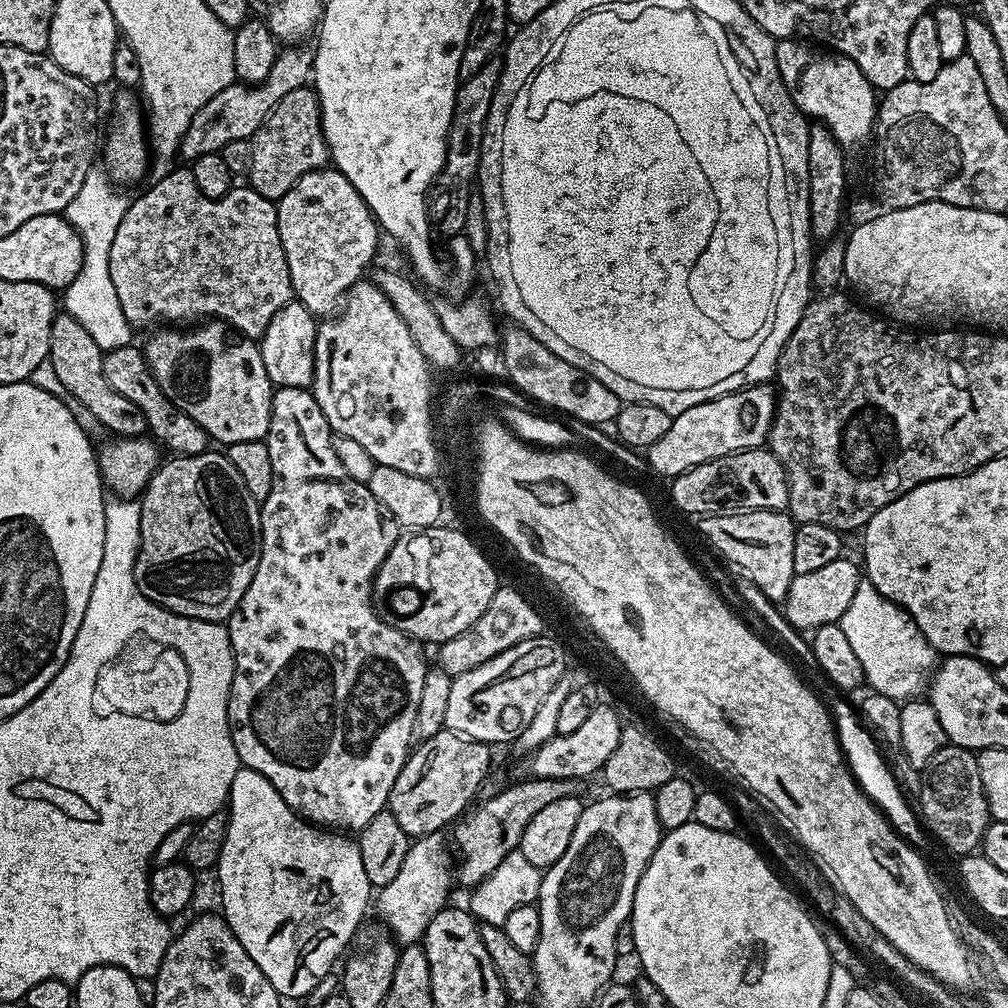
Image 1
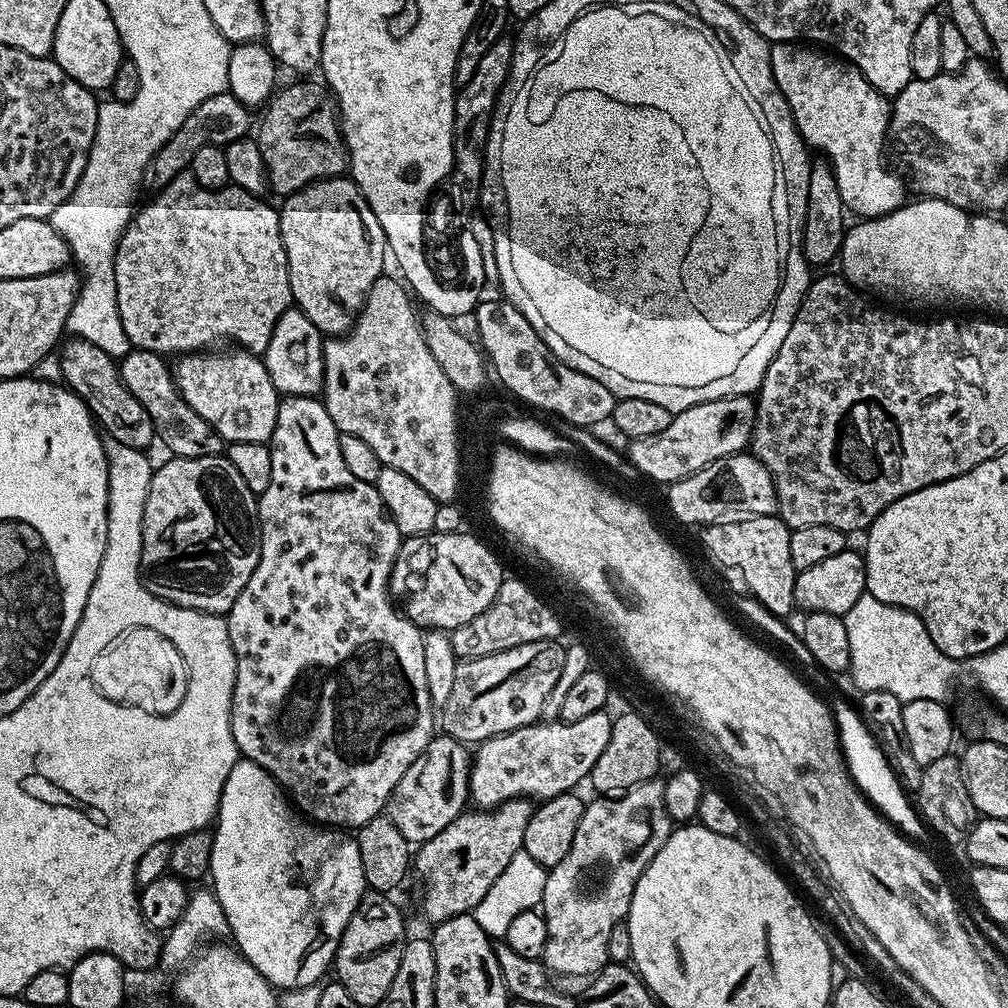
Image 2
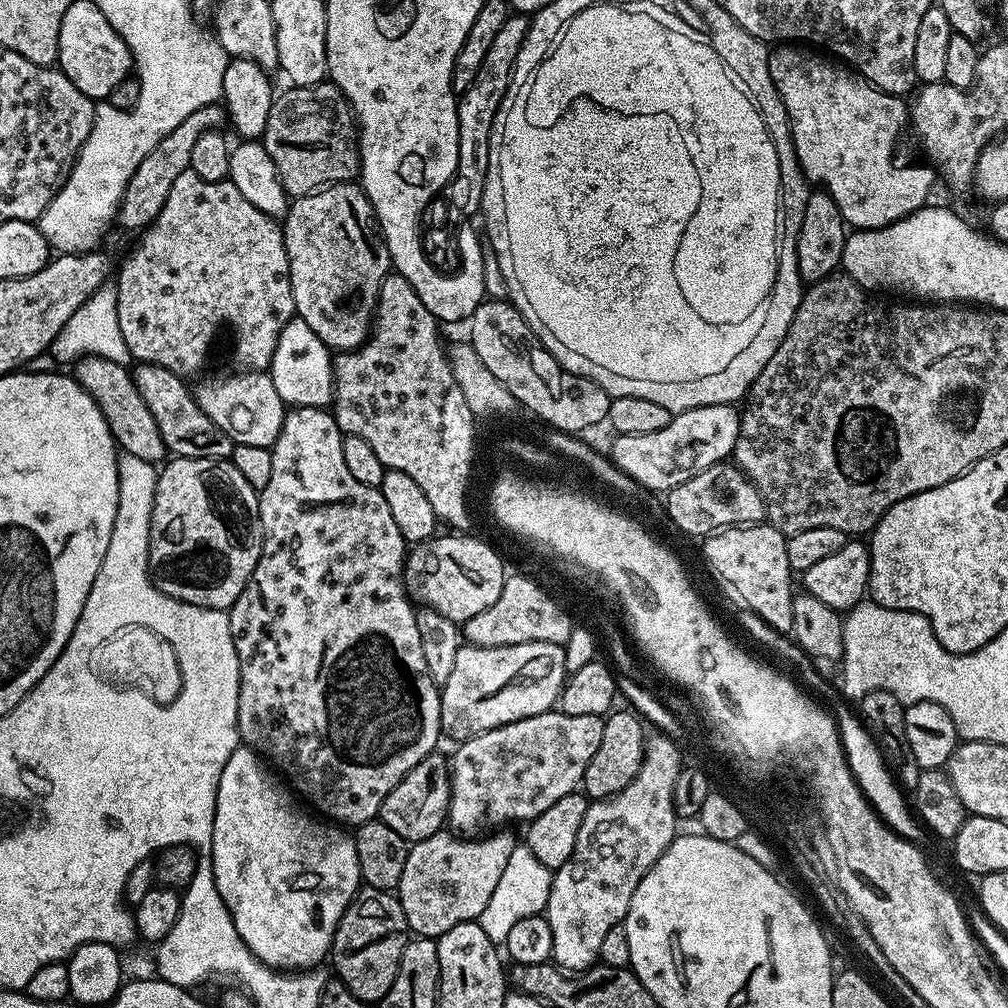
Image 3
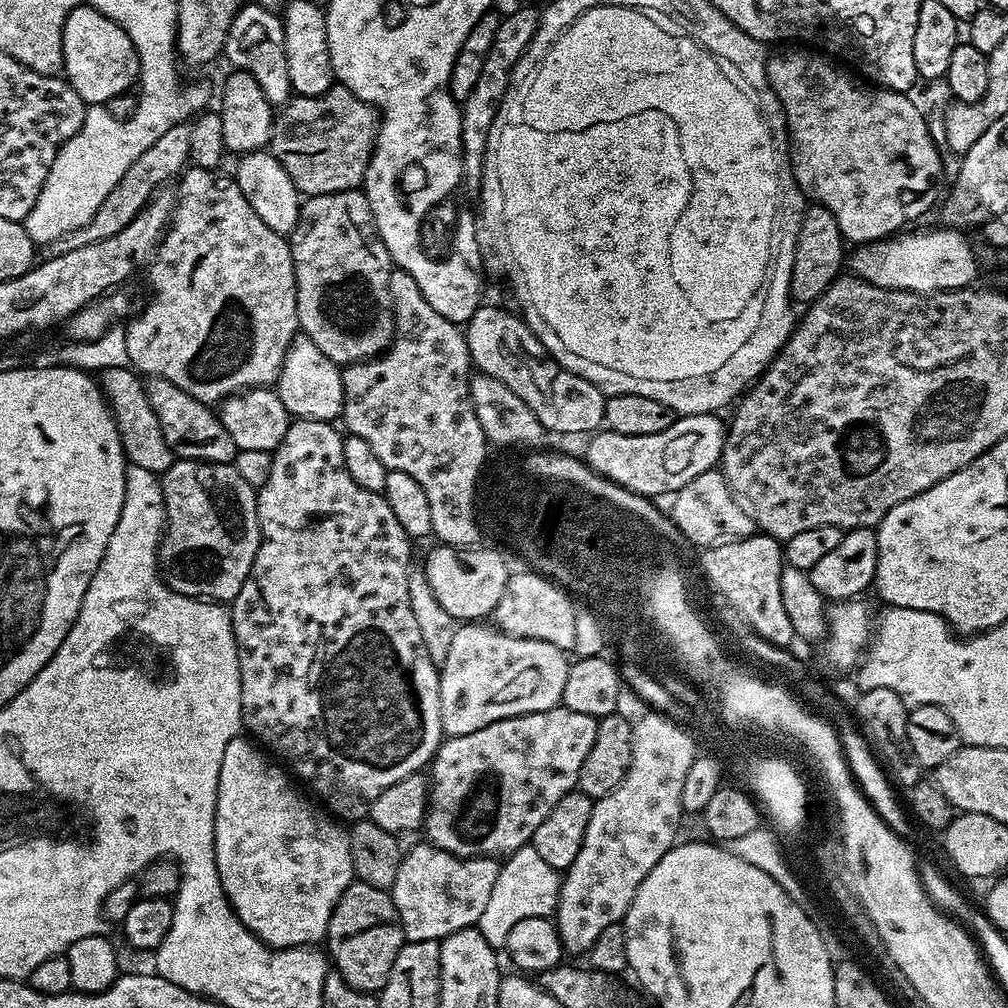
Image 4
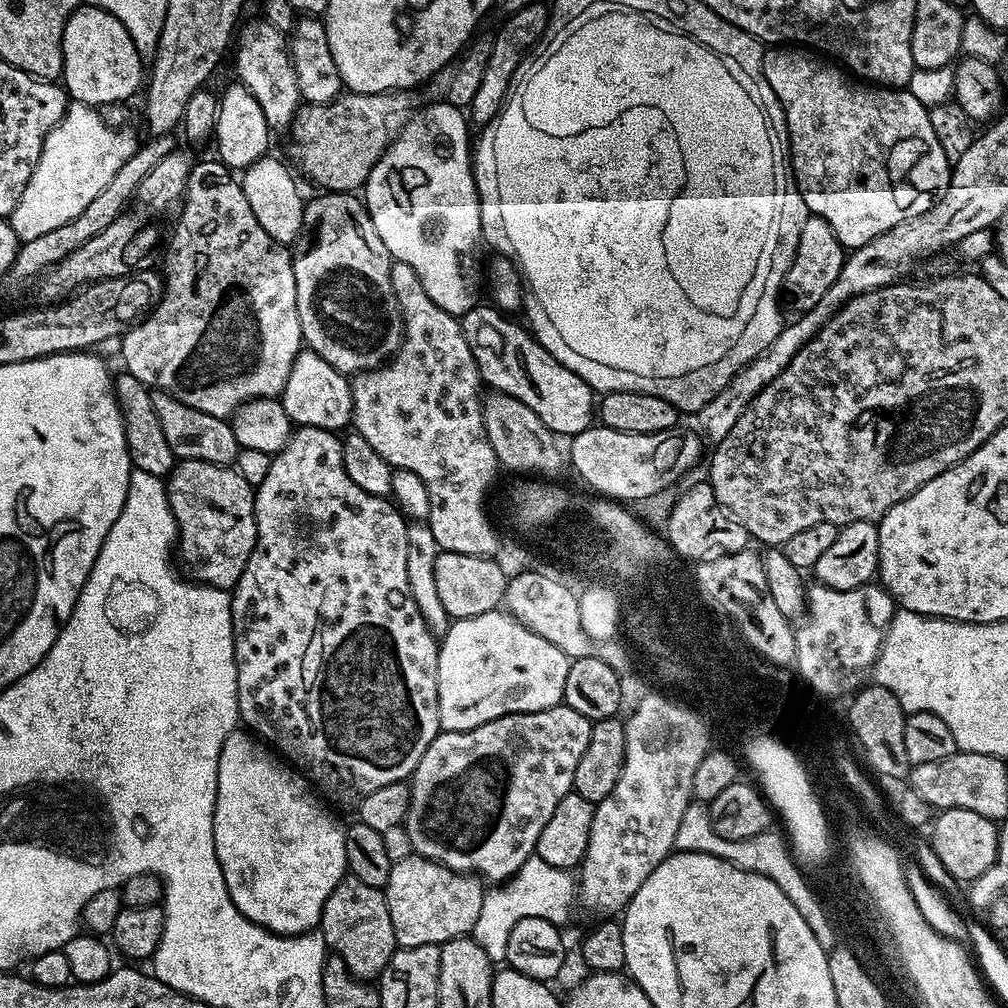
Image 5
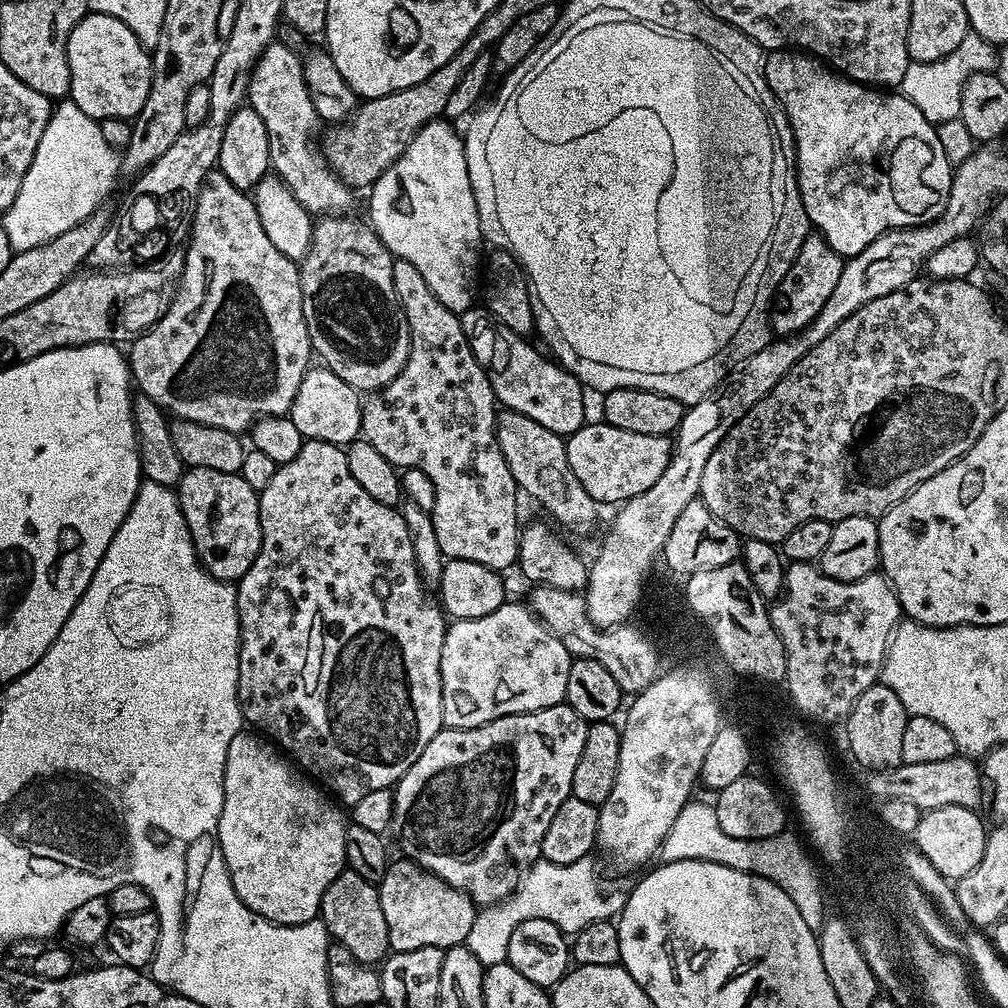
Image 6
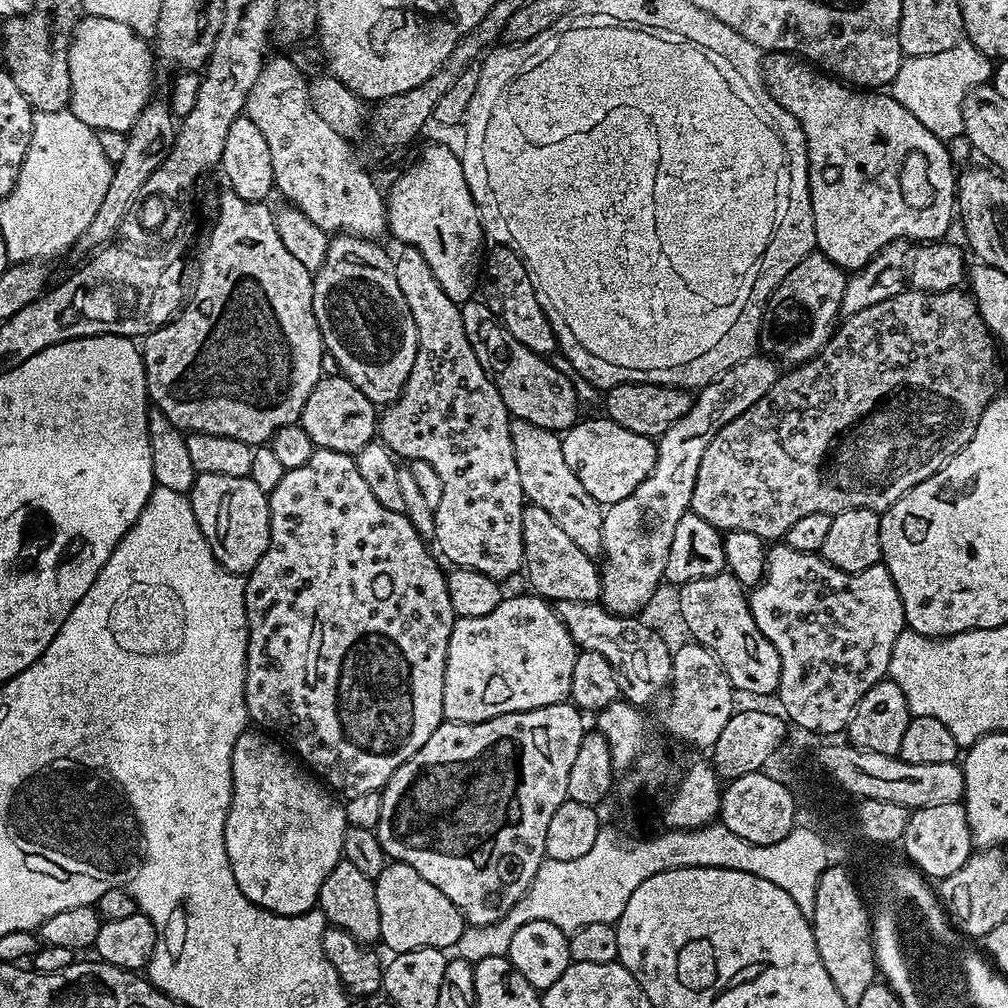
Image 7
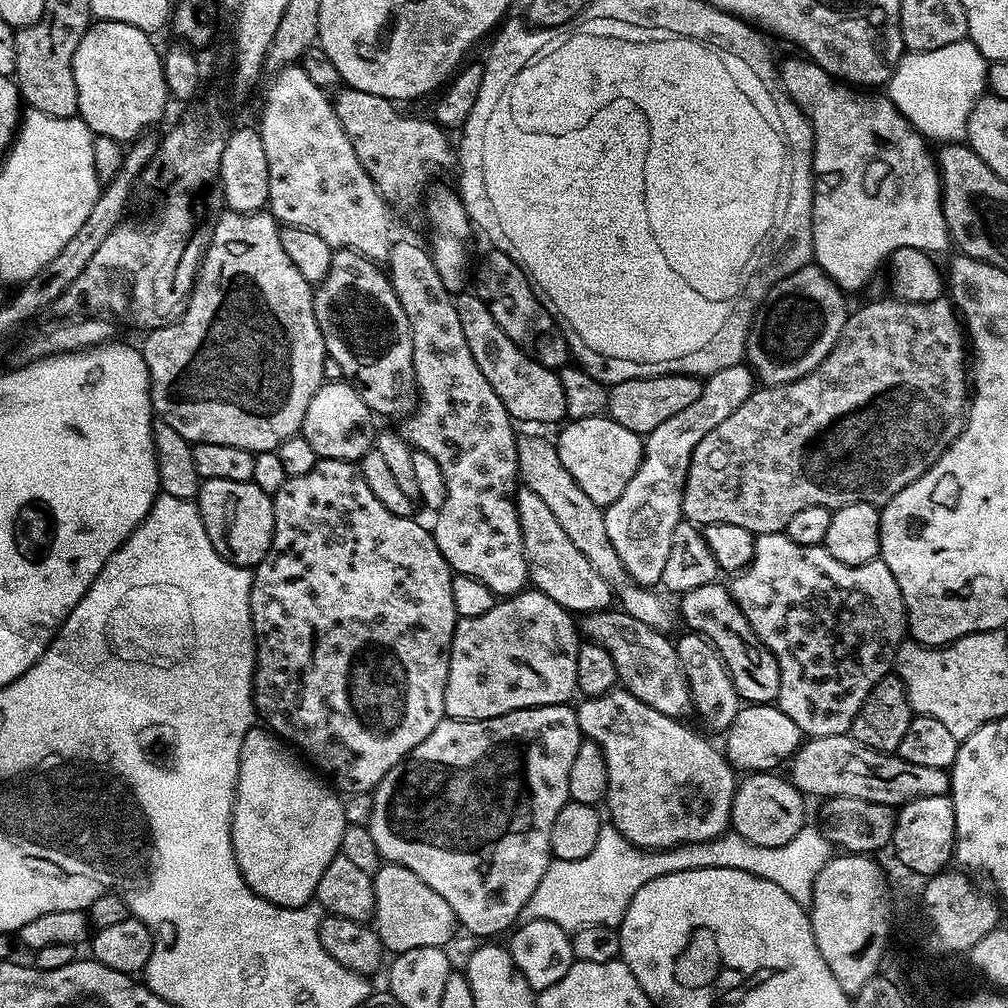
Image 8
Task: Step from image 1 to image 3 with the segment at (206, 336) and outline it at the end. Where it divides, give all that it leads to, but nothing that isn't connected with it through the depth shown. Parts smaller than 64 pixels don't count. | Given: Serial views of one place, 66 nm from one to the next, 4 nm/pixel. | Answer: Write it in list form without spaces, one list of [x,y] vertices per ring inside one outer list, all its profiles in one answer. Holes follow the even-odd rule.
[[[267,371],[224,374],[221,380],[195,385],[194,395],[210,422],[221,428],[233,444],[271,448],[282,430],[286,405],[278,398],[278,390],[274,390],[274,382]]]

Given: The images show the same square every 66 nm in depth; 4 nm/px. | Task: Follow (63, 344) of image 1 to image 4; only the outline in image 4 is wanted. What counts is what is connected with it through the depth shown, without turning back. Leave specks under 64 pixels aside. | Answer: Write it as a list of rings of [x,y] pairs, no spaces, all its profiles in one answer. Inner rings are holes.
[[[126,367],[101,371],[98,383],[108,407],[112,409],[112,416],[116,419],[116,429],[124,447],[125,461],[157,474],[170,470],[174,457],[170,446],[166,446],[166,438],[162,438],[158,414],[154,414],[154,409],[150,407],[145,381],[131,367]]]

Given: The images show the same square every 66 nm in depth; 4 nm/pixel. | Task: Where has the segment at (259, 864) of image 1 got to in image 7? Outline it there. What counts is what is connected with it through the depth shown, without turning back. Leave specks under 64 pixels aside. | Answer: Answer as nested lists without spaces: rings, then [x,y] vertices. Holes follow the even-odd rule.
[[[245,730],[234,742],[232,797],[224,823],[224,845],[234,870],[234,882],[238,882],[238,890],[252,904],[279,916],[300,916],[313,911],[322,882],[326,882],[330,870],[343,857],[344,832],[349,827],[344,804],[279,739],[264,730]]]

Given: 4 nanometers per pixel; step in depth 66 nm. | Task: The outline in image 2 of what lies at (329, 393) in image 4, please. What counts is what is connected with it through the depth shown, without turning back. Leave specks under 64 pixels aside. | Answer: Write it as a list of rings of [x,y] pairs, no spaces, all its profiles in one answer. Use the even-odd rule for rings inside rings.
[[[288,308],[282,318],[278,318],[274,334],[270,334],[270,342],[262,354],[270,382],[274,382],[277,393],[284,396],[321,395],[324,386],[324,341],[325,337],[316,329],[314,322],[306,318],[301,308]]]

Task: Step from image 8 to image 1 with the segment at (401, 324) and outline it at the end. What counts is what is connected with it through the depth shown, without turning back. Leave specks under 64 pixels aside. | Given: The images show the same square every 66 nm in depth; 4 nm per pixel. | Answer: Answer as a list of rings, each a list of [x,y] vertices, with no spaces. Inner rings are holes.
[[[325,166],[302,174],[281,200],[275,201],[278,218],[278,238],[282,238],[282,250],[286,254],[286,266],[290,270],[290,282],[295,299],[304,304],[317,318],[327,318],[341,307],[350,289],[369,271],[368,263],[376,256],[380,244],[381,229],[376,217],[366,206],[362,194],[339,172],[335,166]]]

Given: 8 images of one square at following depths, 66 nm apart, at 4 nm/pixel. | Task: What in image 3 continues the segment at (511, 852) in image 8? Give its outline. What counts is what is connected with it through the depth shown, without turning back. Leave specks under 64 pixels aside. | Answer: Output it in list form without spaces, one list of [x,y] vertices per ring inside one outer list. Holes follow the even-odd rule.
[[[549,710],[463,741],[450,756],[451,796],[446,820],[451,831],[464,838],[479,838],[512,826],[508,824],[515,820],[533,820],[558,798],[577,791],[594,750],[602,742],[603,725],[599,716]]]

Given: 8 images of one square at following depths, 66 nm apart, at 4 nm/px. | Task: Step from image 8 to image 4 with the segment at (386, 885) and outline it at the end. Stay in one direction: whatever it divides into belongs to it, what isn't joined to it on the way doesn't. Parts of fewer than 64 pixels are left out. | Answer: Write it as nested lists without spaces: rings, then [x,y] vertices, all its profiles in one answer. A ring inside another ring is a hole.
[[[427,842],[414,845],[409,852],[407,849],[400,857],[398,878],[394,878],[394,886],[390,889],[405,941],[442,941],[458,930],[479,925],[482,910],[486,910],[490,894],[494,891],[494,882],[498,882],[500,866],[501,861],[490,856],[455,856]]]

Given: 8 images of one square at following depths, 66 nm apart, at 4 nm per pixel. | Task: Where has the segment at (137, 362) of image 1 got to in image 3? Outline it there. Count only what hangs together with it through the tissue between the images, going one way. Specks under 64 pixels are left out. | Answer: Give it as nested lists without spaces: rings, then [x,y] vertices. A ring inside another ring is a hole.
[[[137,363],[135,367],[131,369],[134,386],[138,386],[138,394],[142,394],[150,414],[154,414],[154,422],[158,422],[158,434],[173,457],[203,460],[226,460],[231,457],[232,439],[214,422],[210,422],[208,415],[198,406],[193,389],[184,385],[187,384],[185,377],[157,364]]]

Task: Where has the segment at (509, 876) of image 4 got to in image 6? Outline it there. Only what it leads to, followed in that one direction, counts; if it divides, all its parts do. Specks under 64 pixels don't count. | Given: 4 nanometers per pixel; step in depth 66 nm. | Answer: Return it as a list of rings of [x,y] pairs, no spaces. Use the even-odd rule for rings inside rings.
[[[586,855],[578,858],[578,862],[569,864],[555,864],[543,858],[537,860],[506,899],[477,911],[474,926],[470,926],[466,941],[470,954],[474,954],[474,958],[478,958],[478,962],[485,966],[505,963],[510,934],[514,934],[522,922],[534,918],[554,922],[554,926],[558,926],[558,930],[565,934],[575,934],[590,926],[590,922],[619,917],[624,908],[625,893],[620,893],[616,888],[600,889],[600,872],[592,859],[591,855]]]

